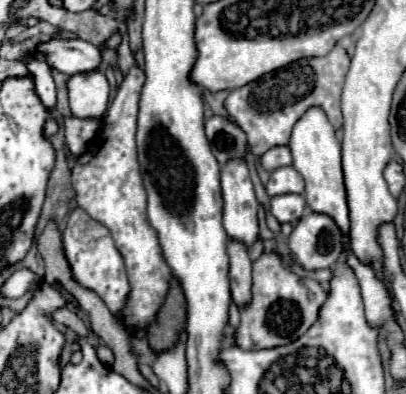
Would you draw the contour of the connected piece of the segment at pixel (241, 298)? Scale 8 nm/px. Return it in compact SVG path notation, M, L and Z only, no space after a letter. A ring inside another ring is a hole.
M231 239L229 247L229 279L231 279L231 293L233 303L243 309L251 297L251 259L243 243Z

